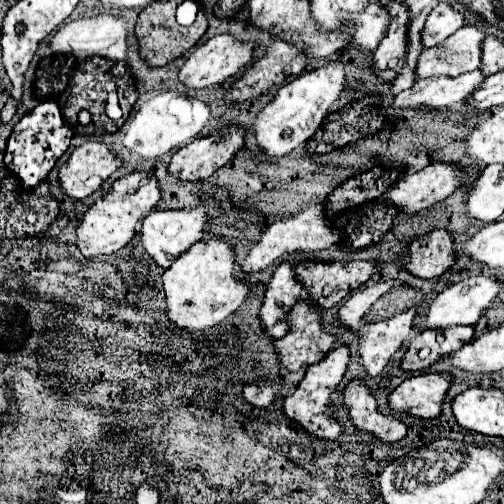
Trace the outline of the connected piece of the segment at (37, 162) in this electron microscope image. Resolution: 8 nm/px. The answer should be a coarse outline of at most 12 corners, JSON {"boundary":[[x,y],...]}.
{"boundary":[[40,102],[14,124],[4,166],[30,190],[68,150],[60,106]]}

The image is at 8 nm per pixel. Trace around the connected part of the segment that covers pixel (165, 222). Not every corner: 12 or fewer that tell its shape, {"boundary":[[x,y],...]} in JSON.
{"boundary":[[206,206],[156,210],[142,220],[142,246],[170,268],[206,226]]}

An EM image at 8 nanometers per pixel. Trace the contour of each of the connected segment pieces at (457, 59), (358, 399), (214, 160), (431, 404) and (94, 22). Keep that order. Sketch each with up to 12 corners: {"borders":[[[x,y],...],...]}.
{"borders":[[[462,26],[418,56],[416,78],[460,76],[480,66],[486,32]],[[358,380],[342,406],[358,430],[382,444],[406,436],[394,414],[380,414],[372,390]],[[224,128],[180,148],[168,172],[182,182],[210,178],[244,144]],[[450,374],[410,376],[388,394],[394,412],[436,418]],[[102,12],[62,26],[54,54],[126,60],[126,22]]]}

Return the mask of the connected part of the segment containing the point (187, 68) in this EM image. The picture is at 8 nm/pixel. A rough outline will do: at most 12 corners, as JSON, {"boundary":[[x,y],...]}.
{"boundary":[[218,34],[196,46],[178,72],[186,90],[234,76],[252,42]]}

